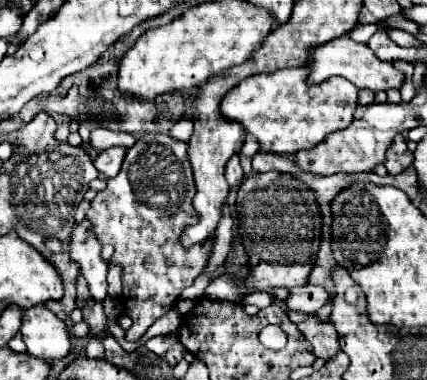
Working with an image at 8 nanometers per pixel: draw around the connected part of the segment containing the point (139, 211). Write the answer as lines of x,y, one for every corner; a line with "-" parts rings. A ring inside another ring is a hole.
157,133
157,135
139,137
137,143
131,149
127,149
119,175
113,179
107,179
107,187
99,191
95,199
91,201
87,219
93,223
95,233
101,239
101,243
111,243
115,247
111,263
123,269
121,305
123,305
125,315
133,319
133,325
125,331
125,341
141,339
147,333
147,329
177,303
181,291
189,287
197,275
203,273
203,269
207,267
213,255
215,235
203,245
193,245
189,249
179,243
179,237
183,235
183,231
189,225
197,223
199,219
197,211
193,209
193,197
195,197
195,183
193,183
191,165
187,159
187,143
181,143
173,139
171,135

